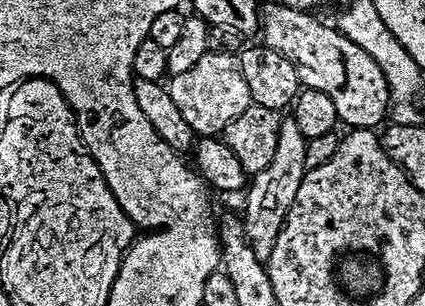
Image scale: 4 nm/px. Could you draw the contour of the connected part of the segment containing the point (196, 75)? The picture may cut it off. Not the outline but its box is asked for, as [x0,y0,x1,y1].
[167,52,251,136]

